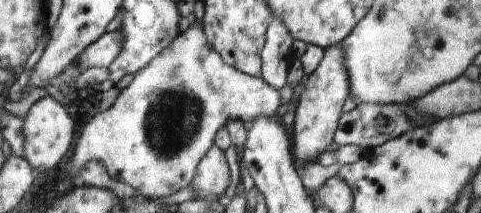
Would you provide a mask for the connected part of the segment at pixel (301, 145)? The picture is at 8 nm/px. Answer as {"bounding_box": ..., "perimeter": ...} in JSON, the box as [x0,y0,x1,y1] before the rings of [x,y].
{"bounding_box":[293,71,351,165],"perimeter":[[[337,71],[337,75],[314,75],[299,97],[299,105],[295,112],[293,137],[295,137],[295,157],[304,165],[307,161],[318,160],[327,147],[334,141],[338,130],[338,122],[342,118],[343,106],[351,93],[351,85],[347,71]]]}

